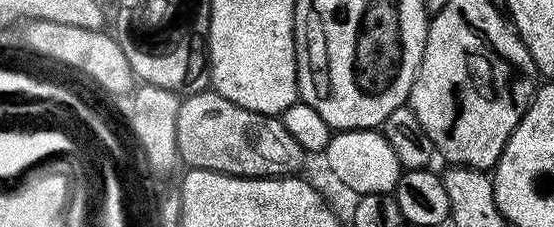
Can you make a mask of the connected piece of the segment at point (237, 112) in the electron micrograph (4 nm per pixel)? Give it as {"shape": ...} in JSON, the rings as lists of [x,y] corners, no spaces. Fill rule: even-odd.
{"shape":[[[208,89],[186,96],[179,104],[177,145],[180,160],[192,170],[215,171],[243,178],[282,178],[300,174],[305,168],[307,153],[290,136],[276,116],[259,114],[229,101],[219,92]]]}

